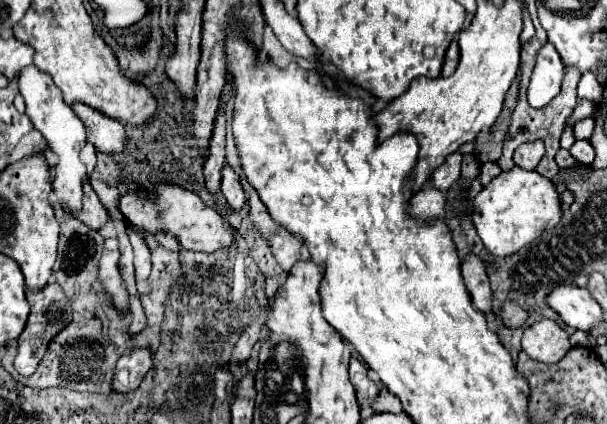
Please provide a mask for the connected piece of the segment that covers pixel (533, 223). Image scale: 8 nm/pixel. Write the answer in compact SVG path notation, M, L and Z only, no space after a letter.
M514 165L510 171L496 175L474 199L472 221L492 255L506 257L520 251L524 245L538 239L546 229L562 219L562 203L556 185L538 171L524 171Z

